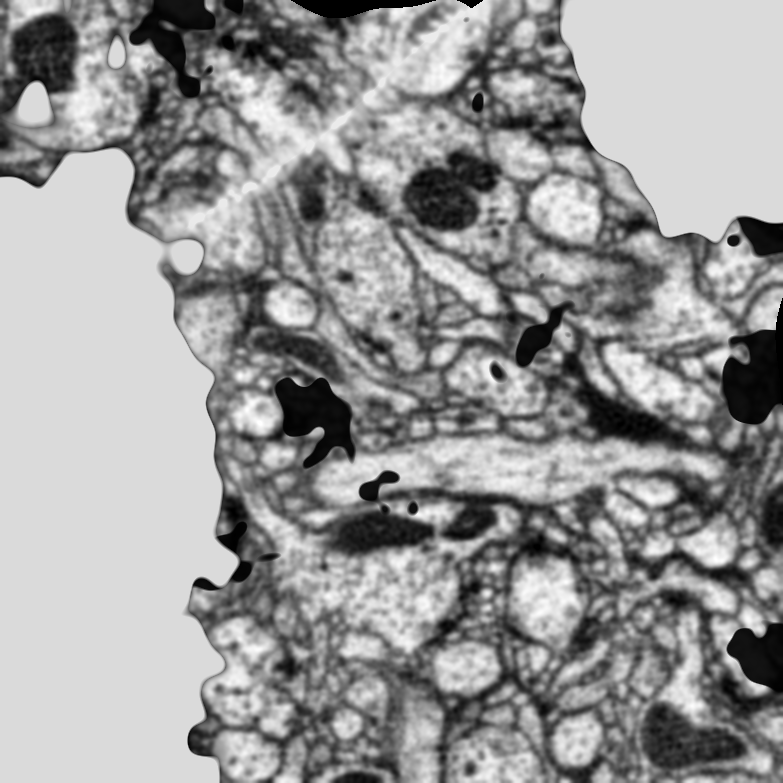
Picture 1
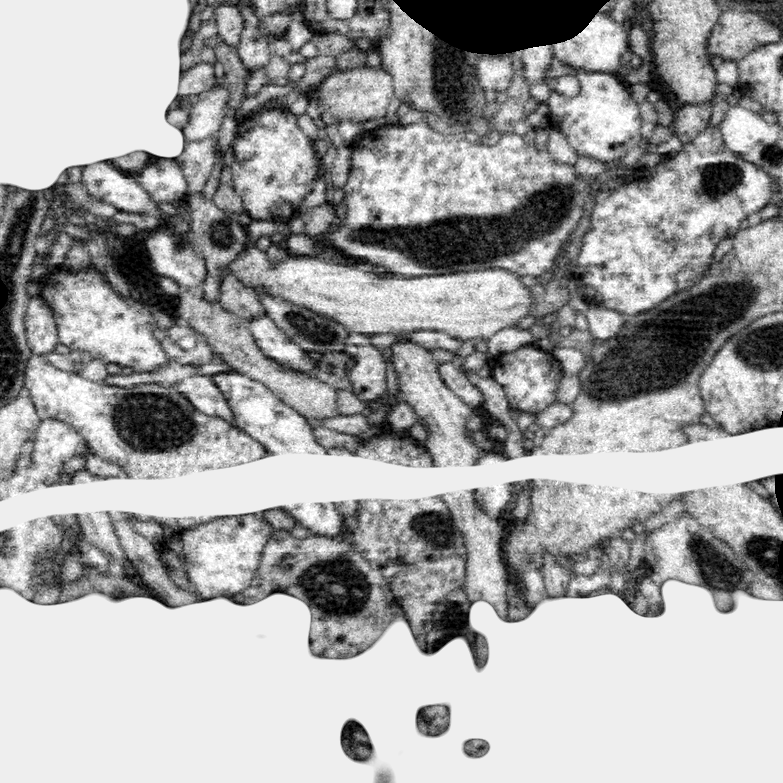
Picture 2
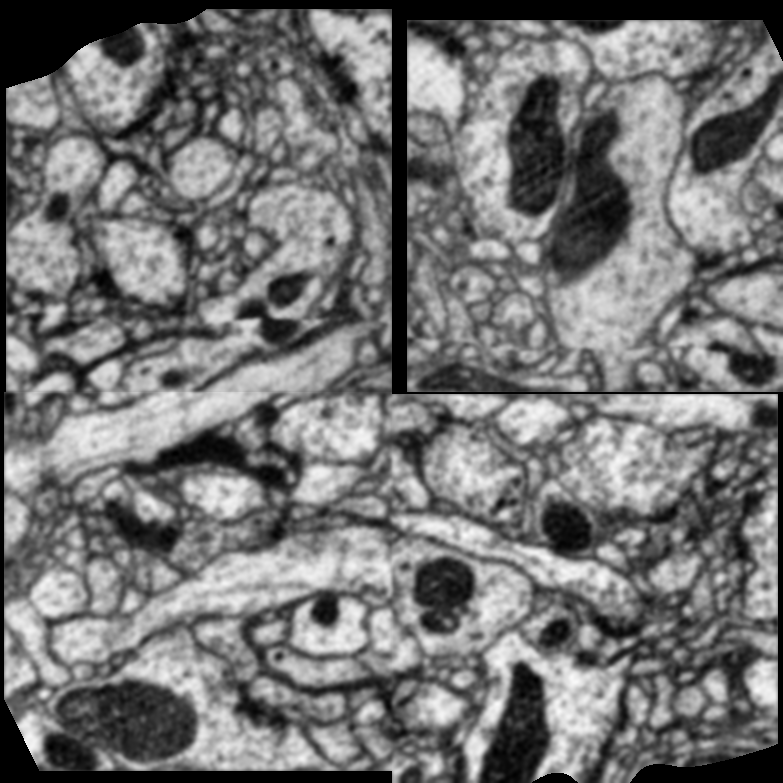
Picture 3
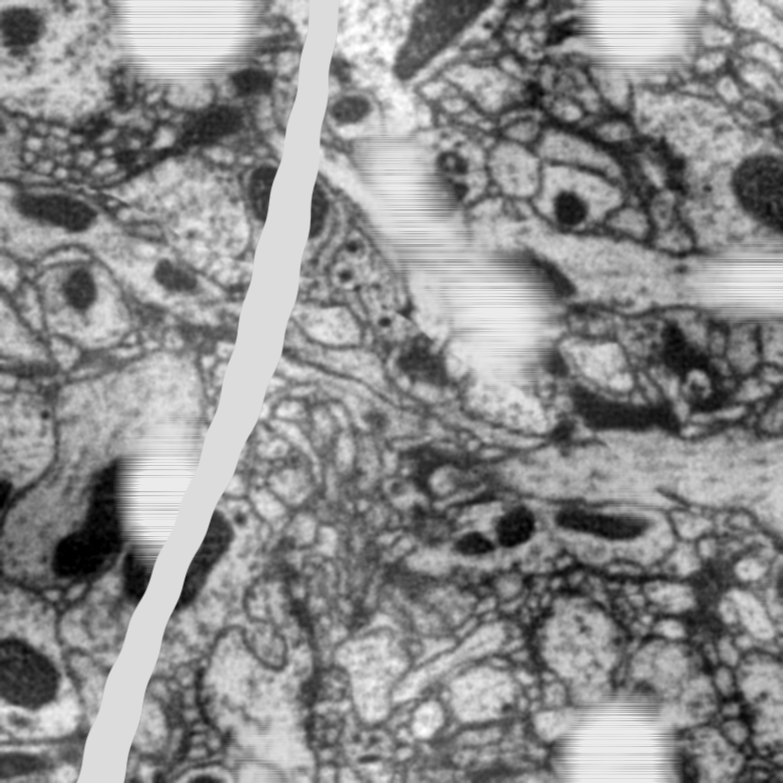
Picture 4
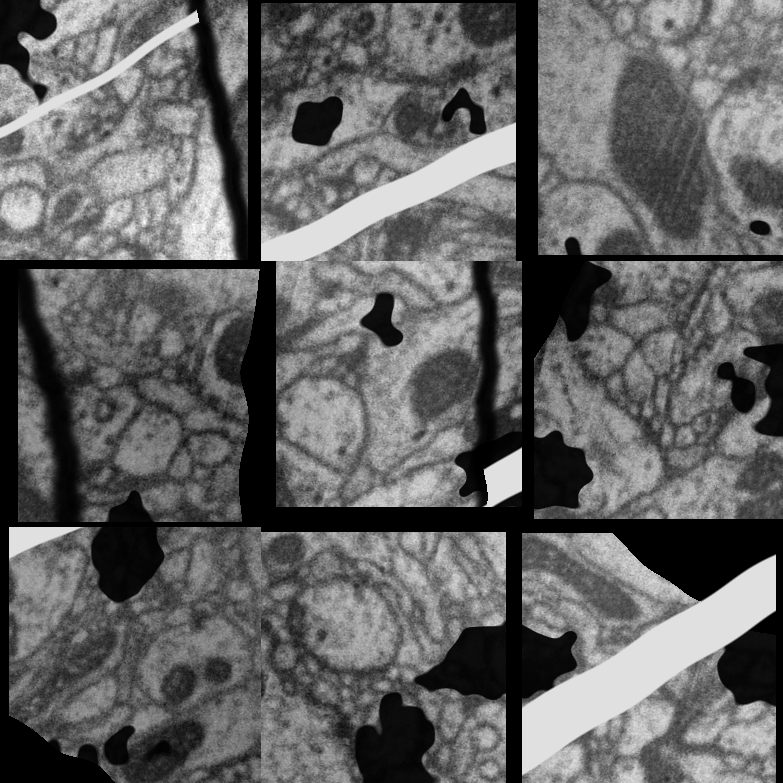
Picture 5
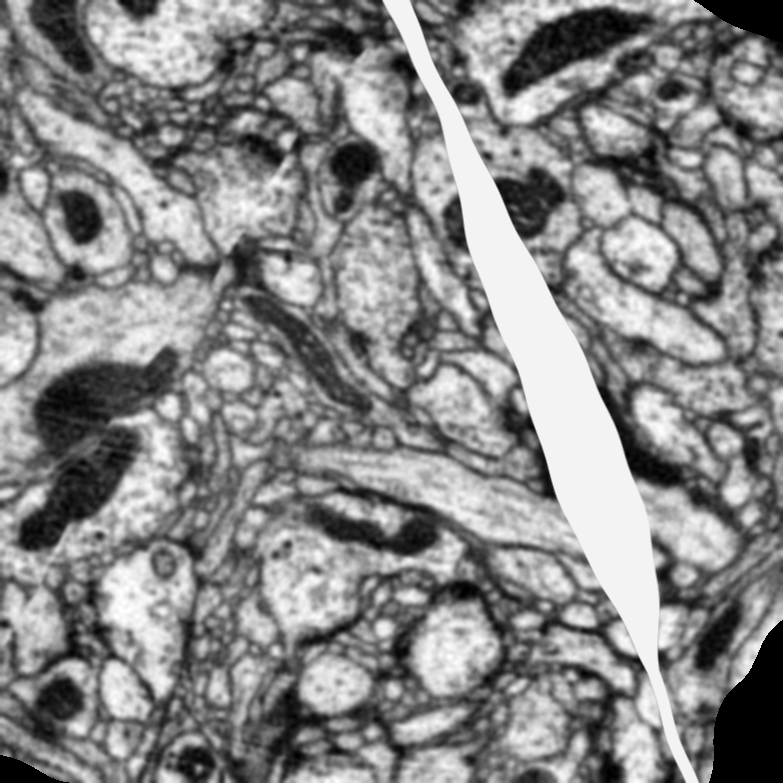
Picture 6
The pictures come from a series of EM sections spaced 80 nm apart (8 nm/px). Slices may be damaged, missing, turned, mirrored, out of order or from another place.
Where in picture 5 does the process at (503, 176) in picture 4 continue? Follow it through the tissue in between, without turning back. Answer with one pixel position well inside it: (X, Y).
(742, 434)

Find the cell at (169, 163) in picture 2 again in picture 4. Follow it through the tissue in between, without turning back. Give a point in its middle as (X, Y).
(684, 563)

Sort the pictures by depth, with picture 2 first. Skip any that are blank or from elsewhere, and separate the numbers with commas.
2, 5, 1, 6, 3, 4

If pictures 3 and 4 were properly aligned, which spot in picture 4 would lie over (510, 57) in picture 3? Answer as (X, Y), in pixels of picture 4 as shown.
(161, 670)

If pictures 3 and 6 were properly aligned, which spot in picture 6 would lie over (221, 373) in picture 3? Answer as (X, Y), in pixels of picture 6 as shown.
(495, 539)

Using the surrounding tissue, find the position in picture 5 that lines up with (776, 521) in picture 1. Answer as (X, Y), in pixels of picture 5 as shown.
(624, 611)

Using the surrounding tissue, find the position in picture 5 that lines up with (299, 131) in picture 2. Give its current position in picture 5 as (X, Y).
(368, 660)

